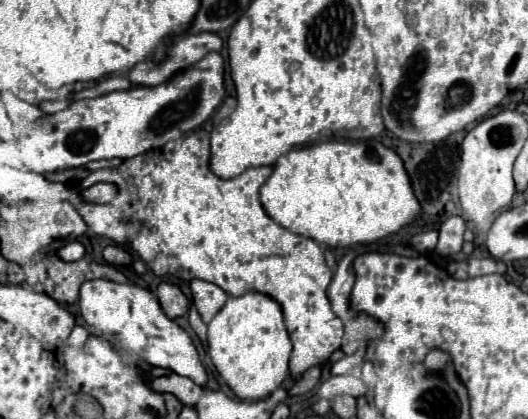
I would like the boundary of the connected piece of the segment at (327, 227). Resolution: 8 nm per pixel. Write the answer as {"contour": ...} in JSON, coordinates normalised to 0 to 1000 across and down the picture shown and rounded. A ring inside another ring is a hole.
{"contour":[[[716,334],[606,339],[553,353],[523,382],[511,425],[492,449],[492,482],[504,511],[542,549],[629,592],[697,582],[723,563],[746,558],[761,539],[777,535],[788,520],[788,506],[795,506],[795,487],[788,487],[788,473],[780,468],[761,382],[746,358],[723,348]]]}

